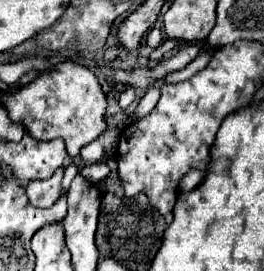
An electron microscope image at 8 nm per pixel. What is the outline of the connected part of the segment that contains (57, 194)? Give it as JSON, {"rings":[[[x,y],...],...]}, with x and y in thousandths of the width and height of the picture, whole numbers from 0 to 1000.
{"rings":[[[242,624],[212,631],[189,661],[174,668],[121,668],[98,690],[98,720],[129,764],[197,764],[227,727],[235,727],[235,646]]]}

